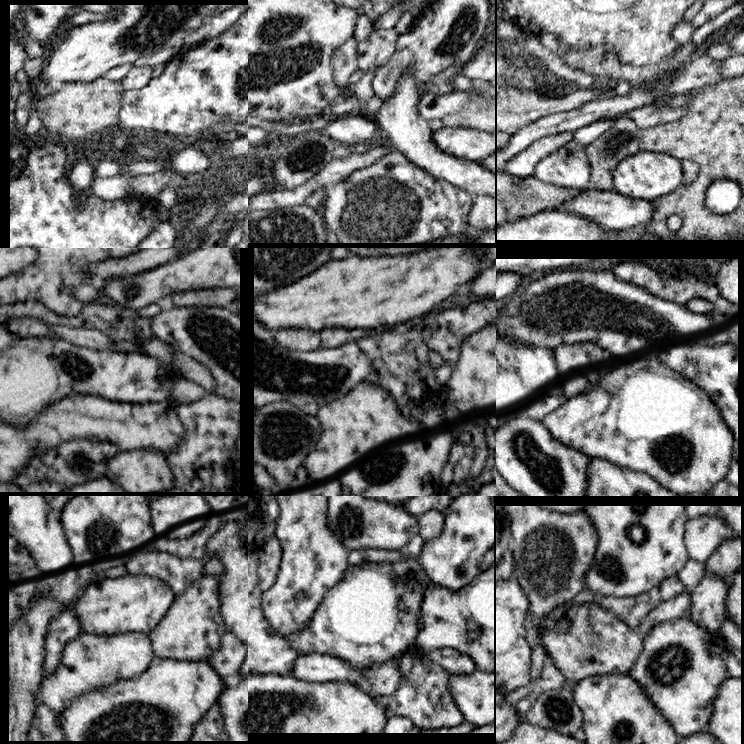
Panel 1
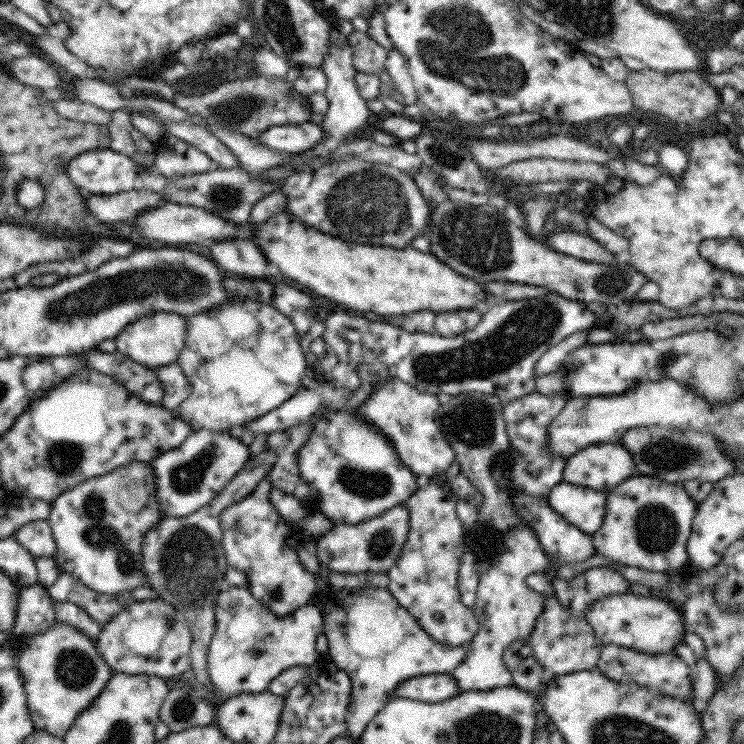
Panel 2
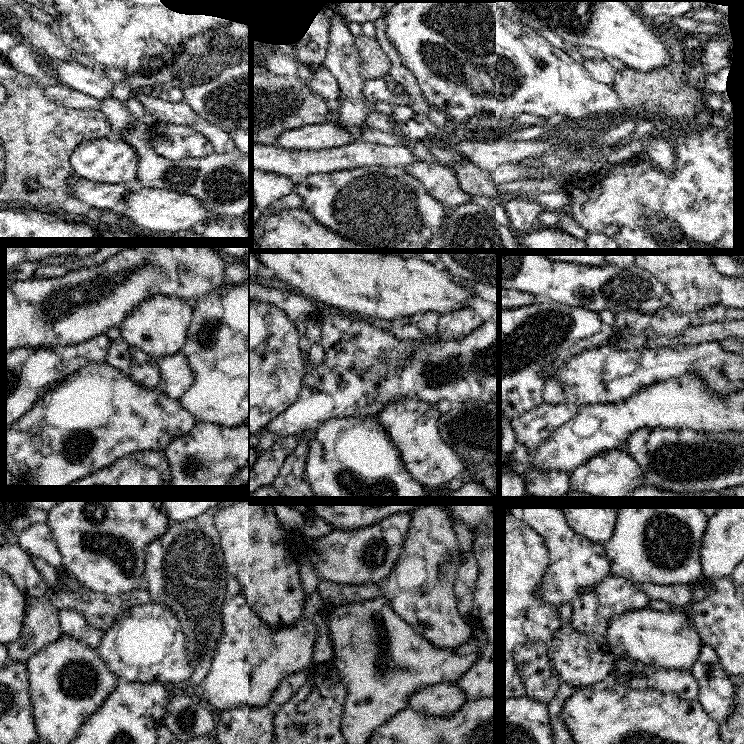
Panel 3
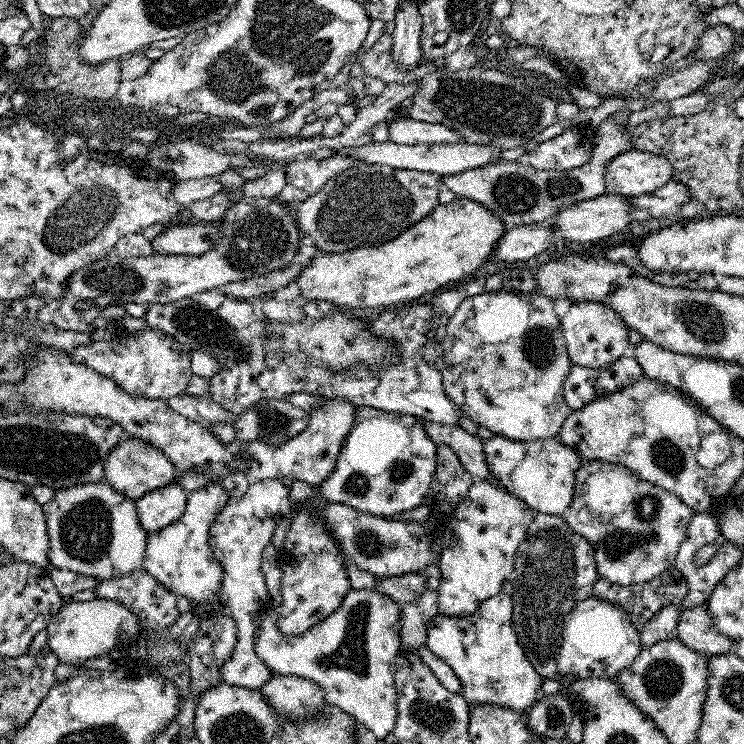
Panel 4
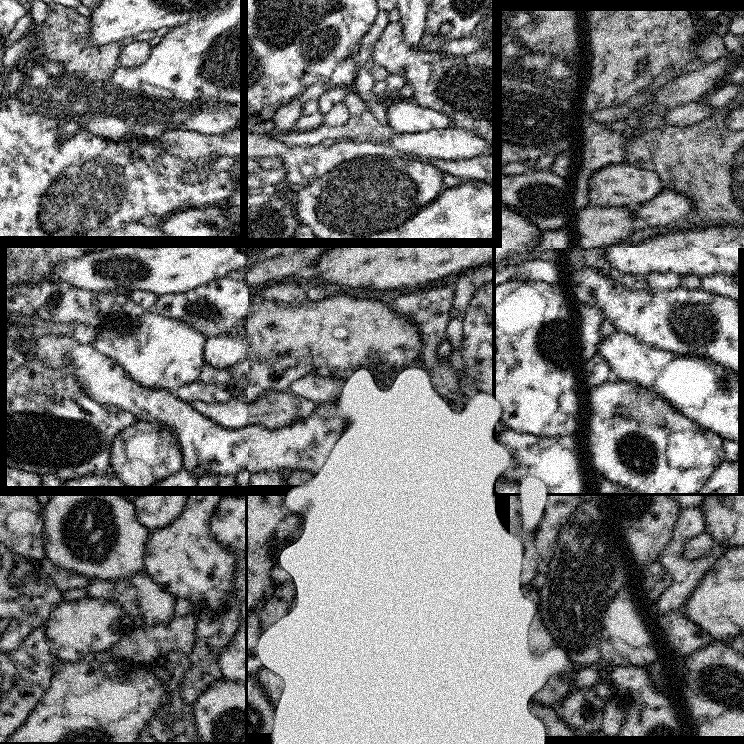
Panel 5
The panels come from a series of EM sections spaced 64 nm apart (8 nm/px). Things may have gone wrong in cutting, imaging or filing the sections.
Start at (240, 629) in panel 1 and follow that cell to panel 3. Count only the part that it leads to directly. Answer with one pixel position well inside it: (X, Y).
(517, 554)

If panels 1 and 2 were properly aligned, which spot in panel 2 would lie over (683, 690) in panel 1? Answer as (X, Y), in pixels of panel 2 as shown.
(53, 687)

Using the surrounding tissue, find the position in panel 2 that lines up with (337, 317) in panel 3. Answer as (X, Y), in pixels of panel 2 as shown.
(336, 311)

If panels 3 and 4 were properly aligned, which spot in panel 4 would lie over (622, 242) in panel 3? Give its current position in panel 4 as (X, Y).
(109, 240)

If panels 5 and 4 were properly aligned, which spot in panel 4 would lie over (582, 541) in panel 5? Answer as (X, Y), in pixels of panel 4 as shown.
(542, 553)

